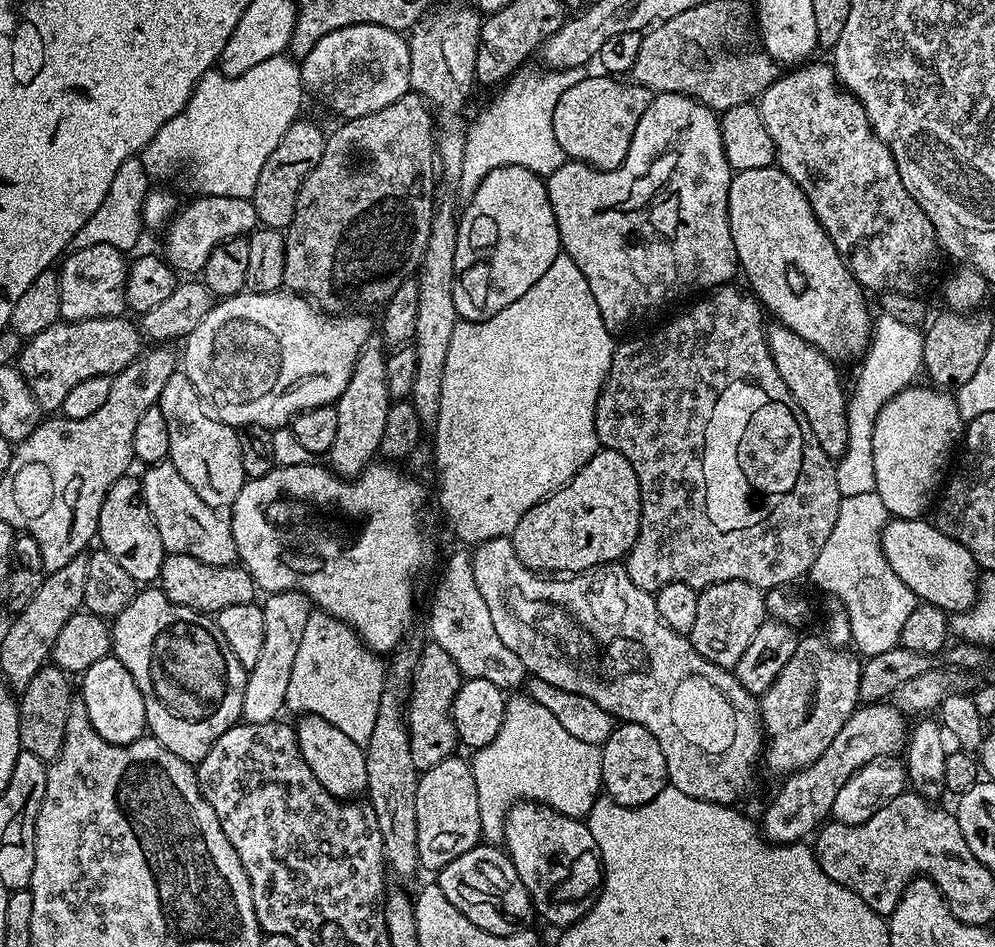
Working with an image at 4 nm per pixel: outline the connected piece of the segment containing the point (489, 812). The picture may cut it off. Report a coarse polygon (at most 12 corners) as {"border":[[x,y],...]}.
{"border":[[531,696],[507,697],[470,756],[480,835],[499,845],[520,801],[584,818],[597,745]]}

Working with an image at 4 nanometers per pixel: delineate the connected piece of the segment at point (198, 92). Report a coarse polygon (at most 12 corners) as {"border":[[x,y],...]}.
{"border":[[267,58],[196,83],[140,153],[201,195],[251,200],[306,101]]}

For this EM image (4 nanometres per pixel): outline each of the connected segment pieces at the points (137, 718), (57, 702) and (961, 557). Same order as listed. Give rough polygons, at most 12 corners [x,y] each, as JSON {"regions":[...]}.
{"regions":[[[116,656],[82,673],[79,699],[106,742],[148,723],[142,690]],[[45,666],[18,696],[21,749],[62,750],[74,703],[69,673]],[[889,519],[897,569],[945,612],[972,607],[976,559],[927,519]]]}

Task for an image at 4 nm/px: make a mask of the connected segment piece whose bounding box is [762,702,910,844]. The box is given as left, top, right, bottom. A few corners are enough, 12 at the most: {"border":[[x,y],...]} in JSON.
{"border":[[892,702],[857,707],[768,804],[762,835],[807,841],[862,766],[905,747]]}

